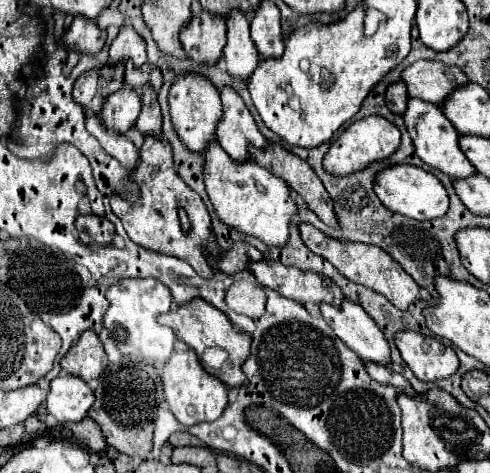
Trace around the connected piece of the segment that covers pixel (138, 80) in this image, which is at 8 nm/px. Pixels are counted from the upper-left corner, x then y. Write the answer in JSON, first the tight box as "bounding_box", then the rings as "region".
{"bounding_box":[126,61,150,89],"region":[[[126,61],[126,85],[130,85],[132,89],[138,89],[138,87],[142,87],[146,81],[148,81],[148,77],[150,77],[150,63],[144,63],[142,67],[134,67],[134,63],[132,61]]]}

